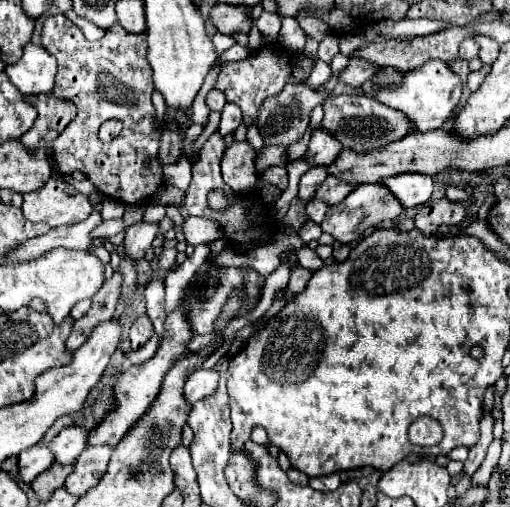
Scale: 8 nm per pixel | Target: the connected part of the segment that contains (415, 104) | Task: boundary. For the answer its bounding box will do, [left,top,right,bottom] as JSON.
[366,59,462,133]

